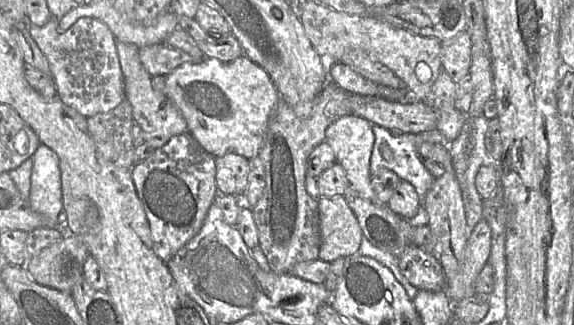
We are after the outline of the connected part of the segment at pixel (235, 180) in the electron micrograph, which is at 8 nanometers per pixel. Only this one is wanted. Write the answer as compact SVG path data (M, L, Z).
M229 152L215 157L216 186L219 194L241 197L248 186L249 160Z

